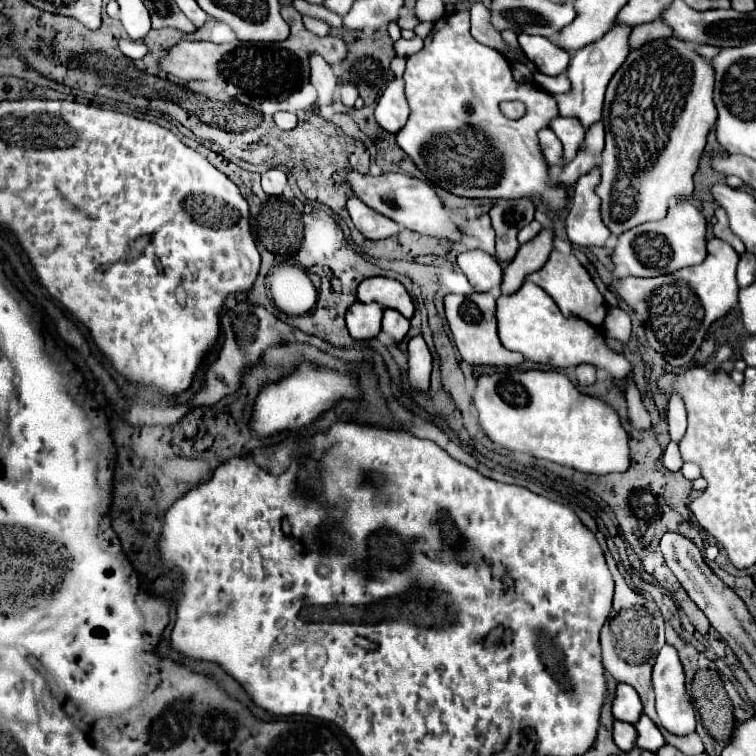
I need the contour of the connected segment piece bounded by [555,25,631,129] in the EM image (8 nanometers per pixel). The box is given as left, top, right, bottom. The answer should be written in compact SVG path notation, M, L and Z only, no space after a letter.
M615 25L613 31L609 31L609 35L605 35L603 39L599 39L595 43L585 45L583 49L579 49L573 55L573 59L569 63L569 79L571 79L573 89L565 95L555 95L559 111L561 111L563 117L581 119L581 123L585 123L585 129L601 119L601 109L603 109L603 97L605 97L607 83L611 81L613 73L621 67L621 63L629 55L629 35L631 35L629 25Z

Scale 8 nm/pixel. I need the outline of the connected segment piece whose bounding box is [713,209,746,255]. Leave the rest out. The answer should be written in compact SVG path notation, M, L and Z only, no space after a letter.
M717 209L717 211L715 211L715 217L717 217L717 223L713 225L713 233L715 233L715 237L725 239L725 241L727 241L727 243L729 243L729 245L731 245L739 255L744 253L746 251L745 245L741 239L739 239L739 237L729 229L727 213L725 213L723 209Z

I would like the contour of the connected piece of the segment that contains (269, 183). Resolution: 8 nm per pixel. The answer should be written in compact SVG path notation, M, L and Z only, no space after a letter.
M269 169L261 175L261 185L267 195L281 195L283 187L287 185L287 177L281 169Z

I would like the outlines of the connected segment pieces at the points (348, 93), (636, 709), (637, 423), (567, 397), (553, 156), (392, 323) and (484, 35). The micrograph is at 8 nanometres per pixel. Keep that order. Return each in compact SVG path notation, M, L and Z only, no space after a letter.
M343 83L343 85L339 87L339 99L341 99L343 105L351 107L357 97L359 97L359 91L357 91L357 87L355 87L353 83Z
M617 683L615 689L615 699L613 699L613 715L615 719L627 721L627 723L637 723L639 715L643 713L643 705L639 701L639 695L633 687L627 683Z
M635 381L627 383L625 389L625 397L627 397L627 405L629 405L629 419L633 423L633 427L651 427L651 419L649 419L649 411L643 405L641 393L635 385Z
M515 371L481 375L473 393L485 435L505 449L529 453L583 473L607 475L631 465L627 433L613 407L599 397L583 395L559 371Z
M543 129L541 135L541 149L543 149L543 155L547 159L547 163L553 167L553 169L563 169L565 167L565 159L563 159L563 145L561 141L557 139L557 135L551 131L551 129Z
M385 309L385 315L383 315L383 331L393 335L395 341L401 341L407 331L409 331L409 319L405 319L399 311L395 309Z
M477 1L477 3L471 5L471 35L477 41L481 41L483 45L489 45L493 49L505 47L501 33L491 25L489 7L483 1Z

